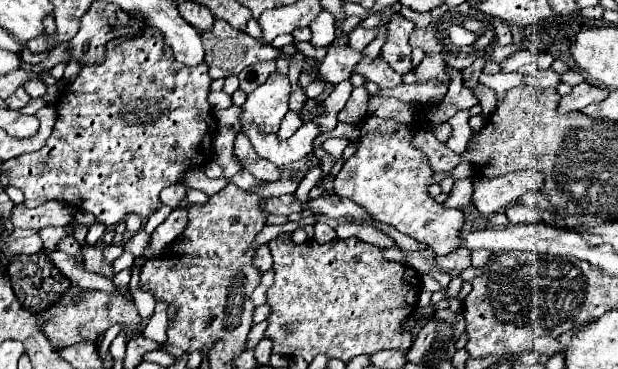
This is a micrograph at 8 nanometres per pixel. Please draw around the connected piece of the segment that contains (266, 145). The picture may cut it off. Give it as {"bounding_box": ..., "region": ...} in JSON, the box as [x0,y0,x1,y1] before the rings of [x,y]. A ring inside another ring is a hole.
{"bounding_box":[242,121,320,165],"region":[[[314,121],[304,123],[288,141],[278,141],[276,135],[262,135],[256,127],[246,127],[242,133],[248,135],[256,153],[274,165],[286,165],[298,161],[314,151],[314,141],[320,137],[320,127]]]}

